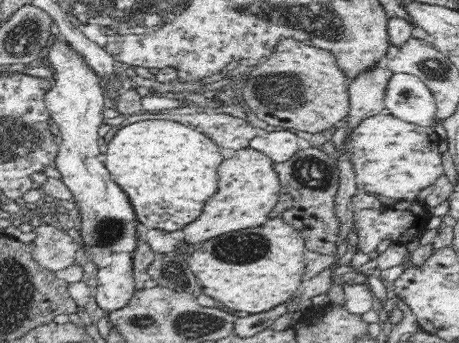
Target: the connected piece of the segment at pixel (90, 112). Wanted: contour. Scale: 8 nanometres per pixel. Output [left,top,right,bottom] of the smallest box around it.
[43,39,139,313]

